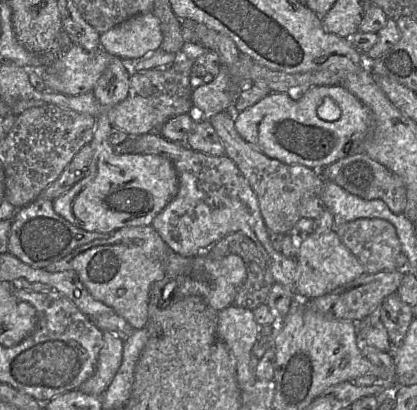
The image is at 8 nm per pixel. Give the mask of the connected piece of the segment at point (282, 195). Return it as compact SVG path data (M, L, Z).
M225 111L201 117L211 123L223 143L224 155L236 164L254 190L266 227L271 233L293 232L301 218L299 213L301 202L305 198L319 197L324 187L320 170L313 170L303 165L288 165L267 157L239 135L235 128L234 115L232 111Z

